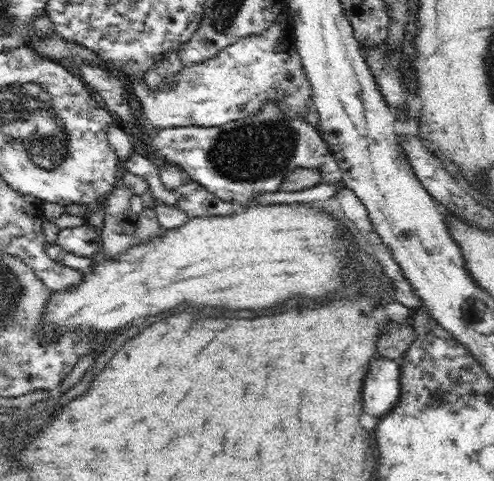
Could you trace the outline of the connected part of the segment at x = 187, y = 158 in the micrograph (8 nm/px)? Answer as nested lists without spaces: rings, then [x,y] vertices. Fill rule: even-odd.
[[[266,99],[255,114],[240,120],[233,120],[220,126],[184,126],[147,131],[147,141],[156,154],[167,162],[173,162],[187,174],[187,179],[196,181],[218,198],[232,204],[250,204],[258,194],[278,192],[283,178],[295,168],[322,168],[322,180],[326,183],[342,182],[342,171],[334,159],[328,143],[322,138],[317,125],[302,117],[286,115],[286,111],[274,100]]]

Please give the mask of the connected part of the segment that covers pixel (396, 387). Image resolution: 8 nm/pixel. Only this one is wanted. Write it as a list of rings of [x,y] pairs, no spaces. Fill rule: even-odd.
[[[372,359],[364,378],[364,410],[372,416],[384,416],[400,400],[402,372],[398,360]]]

